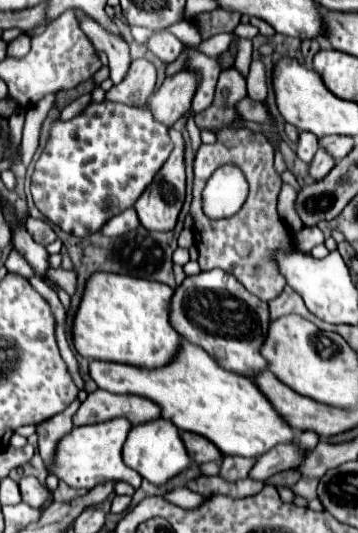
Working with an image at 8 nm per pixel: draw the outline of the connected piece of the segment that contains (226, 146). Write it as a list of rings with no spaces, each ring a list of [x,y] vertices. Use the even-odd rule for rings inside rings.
[[[235,67],[225,69],[219,75],[219,83],[217,83],[215,99],[213,99],[211,107],[207,107],[205,111],[195,115],[195,123],[199,127],[207,127],[207,129],[215,127],[215,129],[219,129],[219,133],[217,133],[215,145],[201,145],[195,155],[195,181],[193,181],[193,203],[191,203],[191,213],[195,219],[193,235],[197,233],[195,245],[199,251],[201,271],[209,271],[215,267],[223,269],[223,271],[235,275],[237,281],[245,289],[249,289],[263,301],[271,301],[287,285],[285,277],[281,275],[281,271],[277,267],[275,253],[277,251],[291,253],[293,237],[277,213],[277,195],[281,191],[281,177],[273,169],[273,153],[275,153],[273,145],[267,141],[265,135],[253,133],[249,129],[237,131],[237,129],[229,127],[231,121],[237,119],[235,103],[239,99],[243,99],[245,95],[247,95],[245,77]],[[225,163],[237,163],[243,169],[243,173],[249,181],[249,197],[237,215],[233,215],[229,219],[209,219],[201,207],[201,193],[203,193],[207,179],[213,175],[213,171]]]

